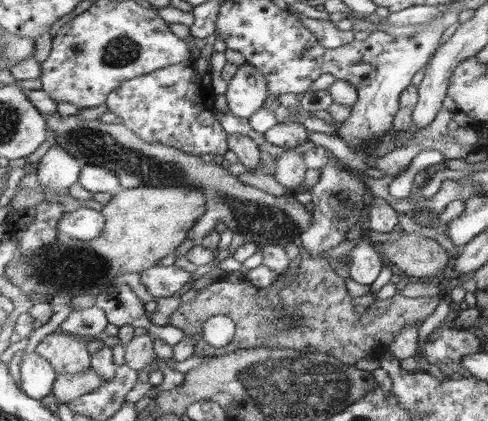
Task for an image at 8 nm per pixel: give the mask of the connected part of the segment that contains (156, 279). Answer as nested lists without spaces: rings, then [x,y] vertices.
[[[154,265],[140,273],[140,276],[142,284],[154,298],[168,298],[168,296],[174,296],[175,292],[180,292],[180,288],[188,280],[192,284],[194,282],[192,274],[194,273],[176,268],[176,265]]]

